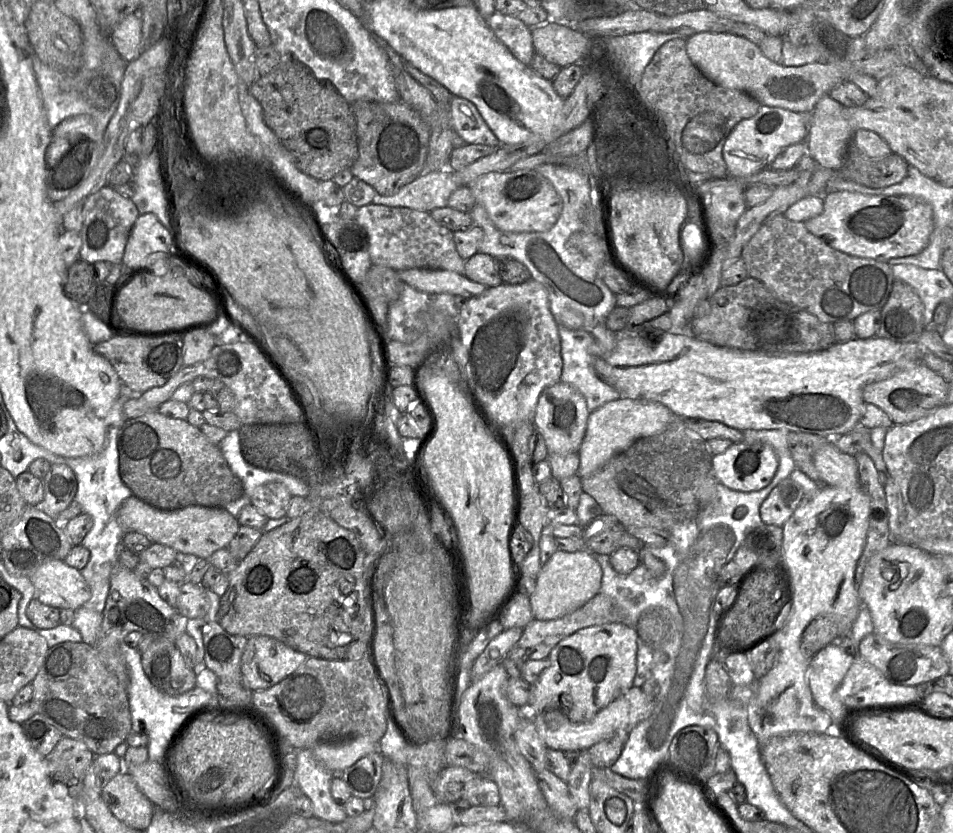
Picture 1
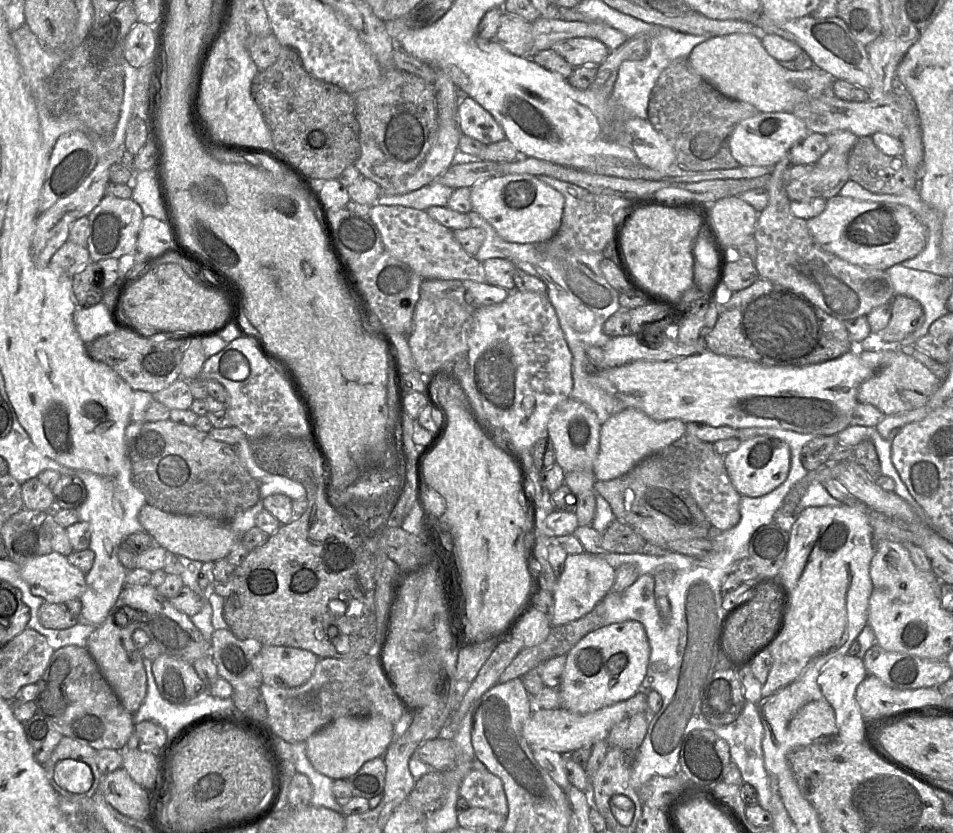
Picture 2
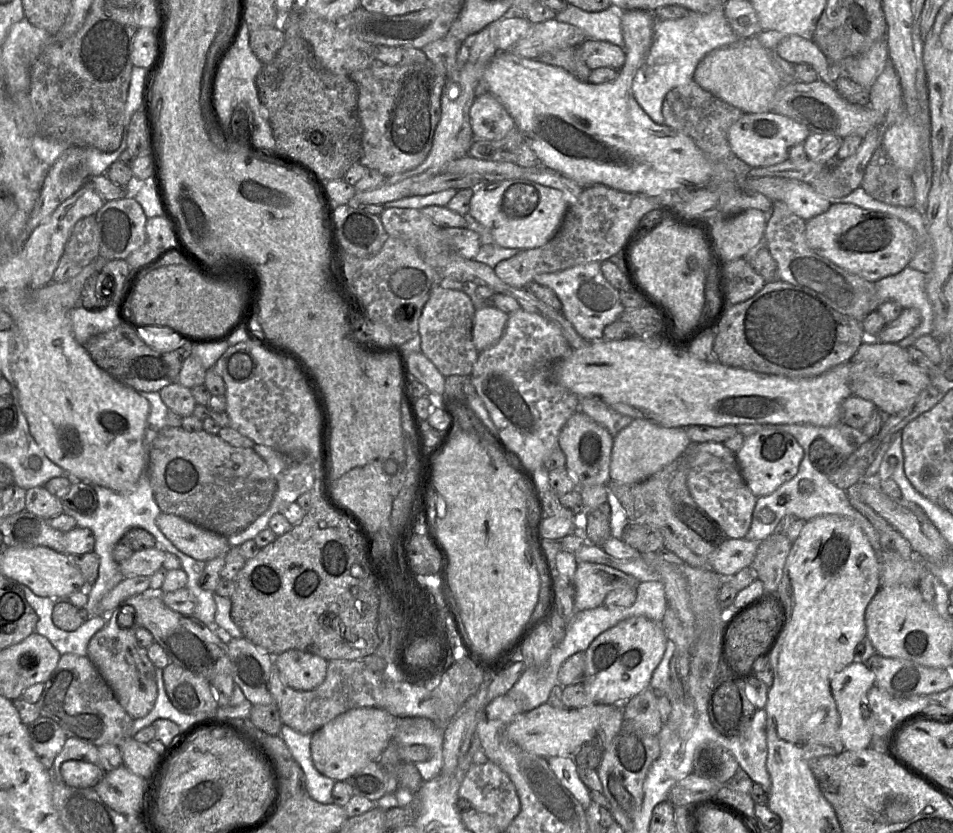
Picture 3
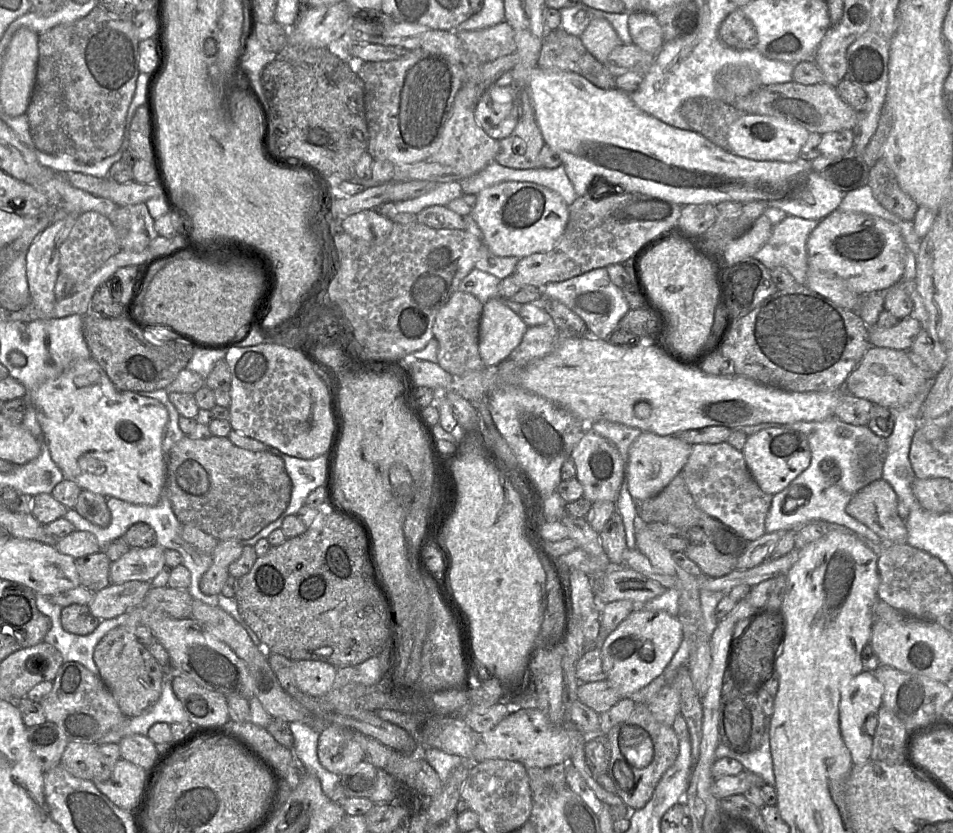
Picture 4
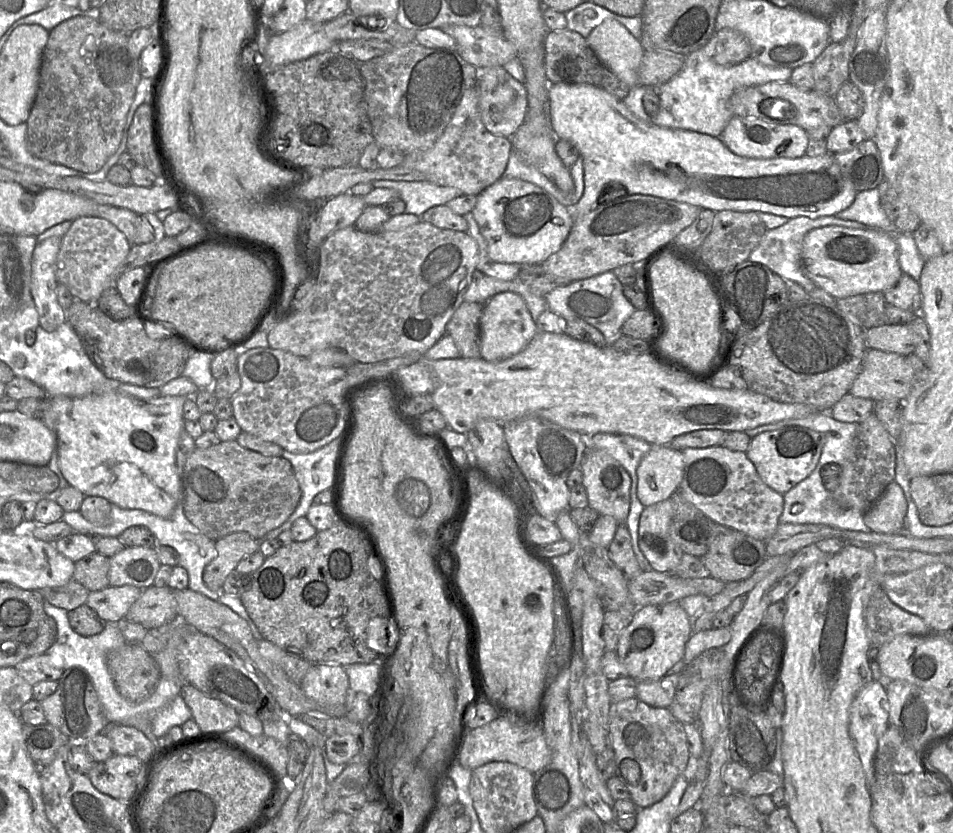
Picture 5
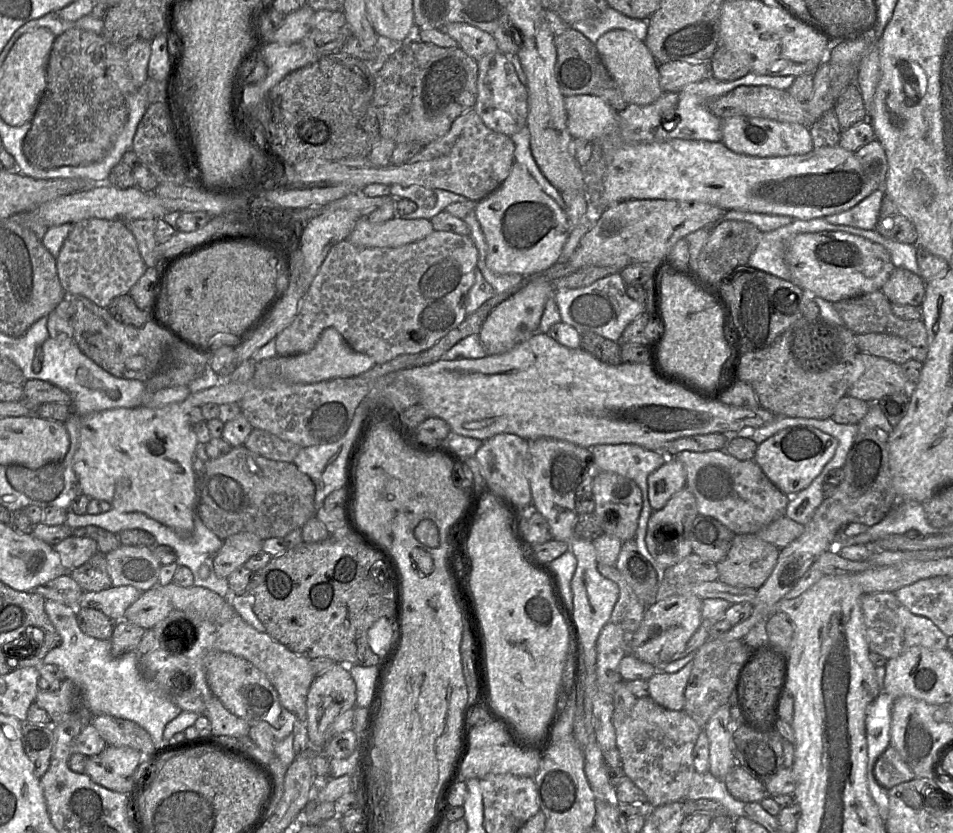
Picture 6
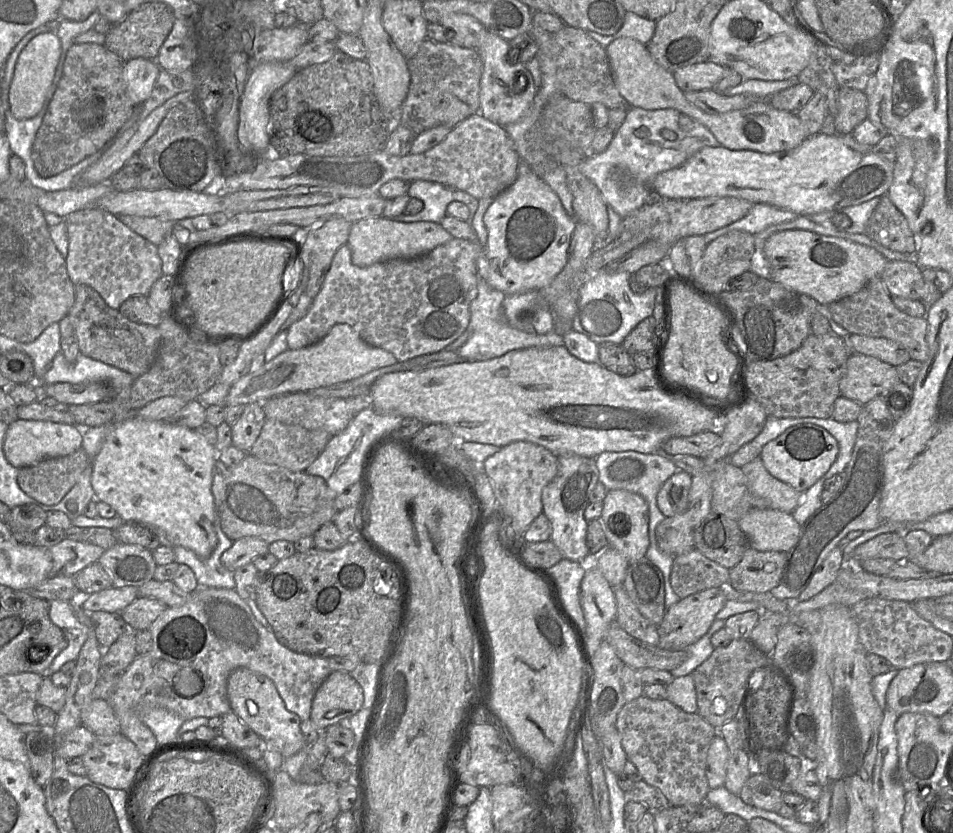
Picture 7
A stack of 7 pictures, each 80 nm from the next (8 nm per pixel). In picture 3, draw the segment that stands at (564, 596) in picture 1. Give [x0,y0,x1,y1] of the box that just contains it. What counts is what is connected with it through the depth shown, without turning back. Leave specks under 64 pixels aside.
[574,562,639,612]

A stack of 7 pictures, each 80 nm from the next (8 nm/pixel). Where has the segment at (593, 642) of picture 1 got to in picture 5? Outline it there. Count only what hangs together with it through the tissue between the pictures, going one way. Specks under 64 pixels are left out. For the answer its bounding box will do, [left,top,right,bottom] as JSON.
[615,602,693,682]

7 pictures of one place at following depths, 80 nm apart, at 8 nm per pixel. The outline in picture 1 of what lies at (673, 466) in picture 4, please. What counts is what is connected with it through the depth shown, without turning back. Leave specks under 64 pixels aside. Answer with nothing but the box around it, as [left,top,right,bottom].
[577,397,677,478]

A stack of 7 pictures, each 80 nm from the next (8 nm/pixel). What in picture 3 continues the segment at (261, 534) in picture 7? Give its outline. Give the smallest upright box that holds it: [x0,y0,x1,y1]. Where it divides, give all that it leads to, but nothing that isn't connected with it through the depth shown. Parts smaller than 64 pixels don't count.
[146,426,277,538]

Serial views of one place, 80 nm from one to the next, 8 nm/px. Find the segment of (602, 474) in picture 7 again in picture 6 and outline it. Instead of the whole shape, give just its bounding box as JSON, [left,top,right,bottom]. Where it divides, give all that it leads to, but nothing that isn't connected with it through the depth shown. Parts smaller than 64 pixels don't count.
[591,444,668,583]

